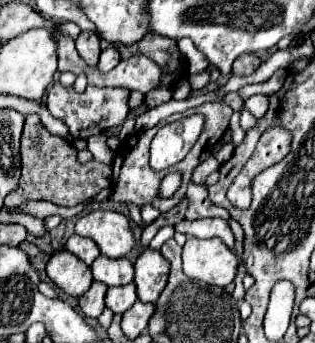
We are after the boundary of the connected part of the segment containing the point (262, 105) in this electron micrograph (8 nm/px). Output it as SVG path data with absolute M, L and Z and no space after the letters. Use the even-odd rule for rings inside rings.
M253 95L245 101L245 109L251 111L255 117L263 117L269 107L269 97L267 95Z

